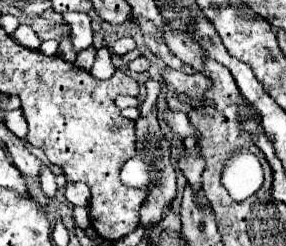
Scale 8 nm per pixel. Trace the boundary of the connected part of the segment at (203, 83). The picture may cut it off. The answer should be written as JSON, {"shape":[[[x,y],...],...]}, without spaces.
{"shape":[[[161,69],[161,79],[167,85],[167,103],[171,109],[181,109],[189,113],[191,107],[201,107],[203,93],[211,87],[211,81],[205,75],[191,75],[185,77],[185,73],[173,71],[173,69]]]}

